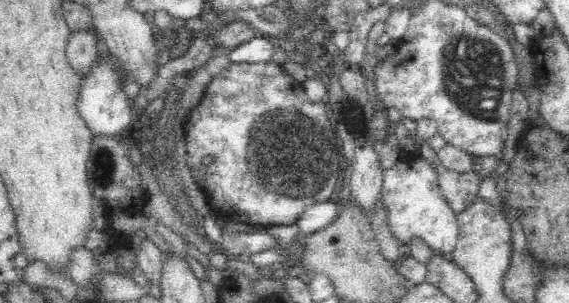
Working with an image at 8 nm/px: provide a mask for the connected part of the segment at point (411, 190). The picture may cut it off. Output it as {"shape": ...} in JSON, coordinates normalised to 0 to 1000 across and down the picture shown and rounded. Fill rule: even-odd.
{"shape":[[[742,518],[717,538],[673,561],[668,657],[682,693],[685,756],[703,802],[721,809],[726,782],[736,782],[761,832],[793,845],[807,766],[803,703],[786,673],[764,558]]]}

